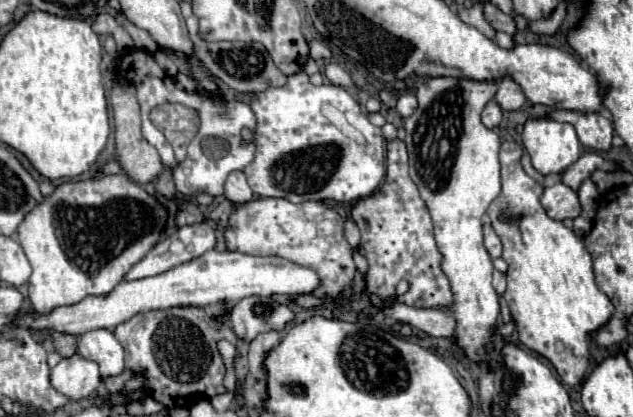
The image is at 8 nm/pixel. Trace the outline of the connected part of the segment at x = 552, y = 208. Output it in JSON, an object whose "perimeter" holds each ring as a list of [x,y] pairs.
{"perimeter":[[[557,181],[551,187],[545,187],[545,191],[541,195],[541,205],[545,207],[547,215],[557,221],[563,221],[567,217],[575,219],[581,213],[577,193],[571,187],[563,185],[561,181]]]}

